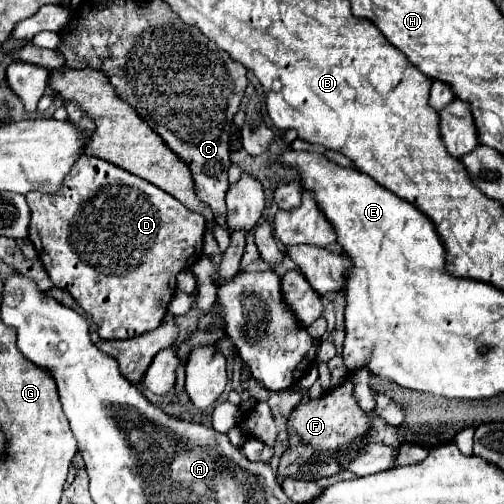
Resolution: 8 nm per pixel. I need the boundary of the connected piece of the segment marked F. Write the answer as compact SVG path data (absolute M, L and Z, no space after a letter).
M345 379L339 387L327 391L323 397L303 401L291 413L287 423L291 433L291 447L283 453L279 461L279 483L289 477L299 481L317 481L341 471L341 465L337 465L339 453L347 447L355 447L365 437L371 421L371 415L357 407L351 383L353 381Z

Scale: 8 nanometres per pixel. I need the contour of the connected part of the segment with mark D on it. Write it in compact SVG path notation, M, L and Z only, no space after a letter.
M79 157L59 193L27 193L27 205L31 209L29 239L39 253L39 261L47 269L53 285L69 291L93 317L97 333L103 339L129 339L157 329L175 295L175 275L191 269L203 253L203 215L189 211L153 183L103 159Z

